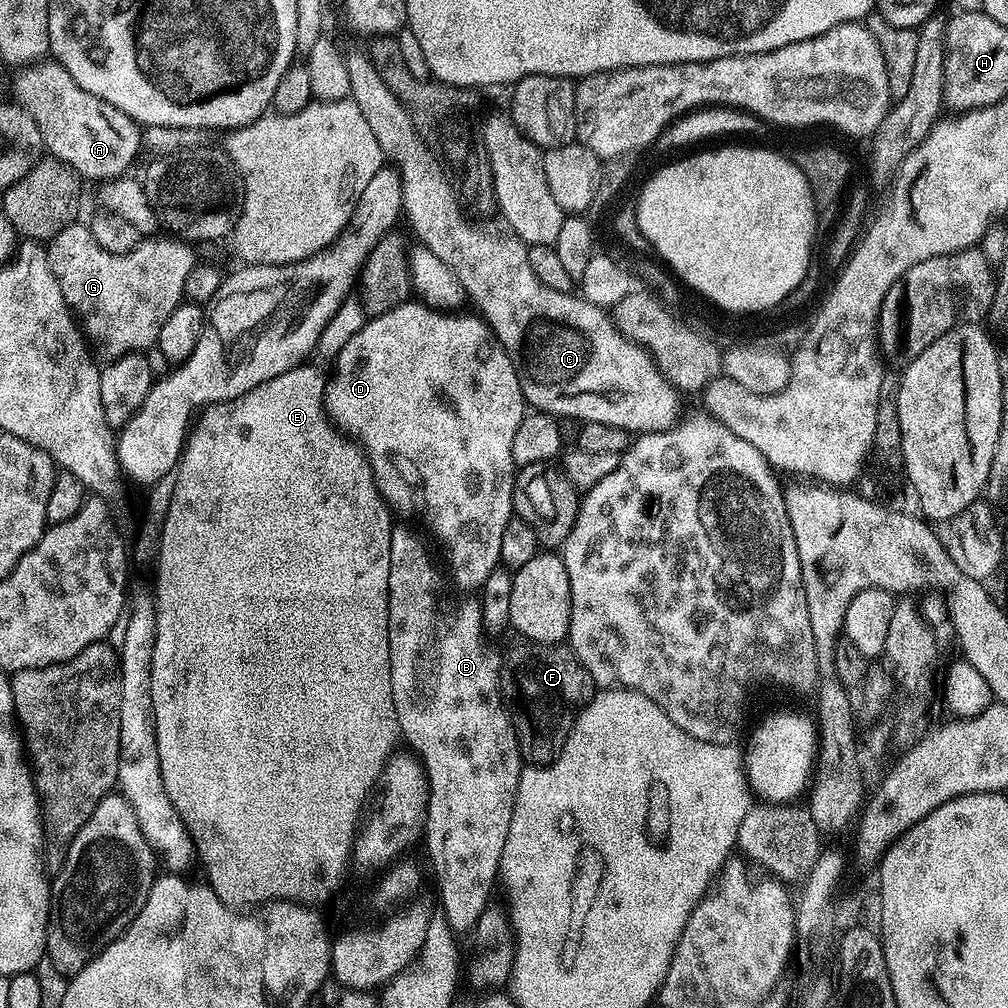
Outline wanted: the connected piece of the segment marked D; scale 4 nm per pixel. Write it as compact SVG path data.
M409 302L399 304L394 310L383 312L380 316L371 317L364 323L362 330L358 330L358 334L354 334L354 338L350 338L350 342L346 342L346 346L342 346L340 353L334 357L336 369L333 370L332 376L330 372L324 386L324 408L327 409L333 424L341 432L351 436L368 455L368 461L376 479L376 489L388 503L389 509L397 513L398 511L417 512L432 527L433 534L444 543L444 552L448 555L447 571L451 579L455 583L457 580L461 584L459 585L461 589L476 590L486 582L486 578L490 578L490 574L500 564L502 530L506 530L506 522L514 518L512 495L516 485L518 466L514 462L512 451L514 434L518 434L518 426L522 426L526 415L526 401L511 358L483 319L476 314L450 315L454 314L431 308L423 302Z

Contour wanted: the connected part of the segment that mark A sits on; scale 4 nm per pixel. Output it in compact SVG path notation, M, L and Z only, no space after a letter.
M38 62L27 69L14 86L19 103L34 118L44 139L45 149L88 180L107 182L125 175L124 172L142 152L142 128L110 102L82 90L62 65Z

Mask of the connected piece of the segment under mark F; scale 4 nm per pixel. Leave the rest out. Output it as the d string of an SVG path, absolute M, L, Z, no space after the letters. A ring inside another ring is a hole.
M520 642L500 666L500 695L512 717L520 758L528 766L547 766L560 756L578 714L598 689L571 647Z

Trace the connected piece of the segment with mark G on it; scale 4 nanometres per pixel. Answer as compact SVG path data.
M75 222L66 225L66 227L50 240L46 251L48 261L50 262L50 270L58 278L58 286L62 290L62 294L66 298L69 308L78 317L79 323L82 325L82 331L90 341L91 347L97 353L100 352L104 358L115 358L125 356L127 352L144 352L151 349L155 345L158 334L162 330L162 322L166 322L166 318L170 318L170 310L174 310L185 299L184 287L186 286L186 274L190 274L190 270L198 263L198 256L192 253L193 245L179 238L164 238L168 240L152 240L156 238L144 238L137 244L134 250L130 250L126 254L110 254L106 250L102 250L102 246L98 246L98 242L92 240L92 231L87 223Z

